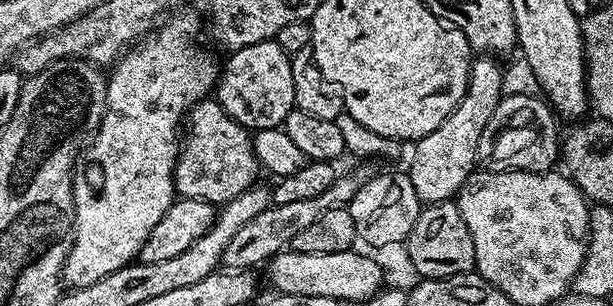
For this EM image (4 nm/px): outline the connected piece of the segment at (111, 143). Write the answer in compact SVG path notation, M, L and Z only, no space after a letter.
M179 18L172 26L167 26L163 31L161 30L154 36L148 36L130 47L114 63L107 80L107 108L103 111L103 118L99 121L99 129L95 131L89 145L79 155L79 161L75 168L75 239L71 245L69 256L63 265L62 281L66 285L68 282L68 287L80 290L89 284L97 284L97 280L117 272L122 266L132 265L138 259L145 240L149 240L149 232L153 228L153 224L157 224L157 220L161 220L161 216L165 216L165 212L169 212L171 203L176 201L175 159L179 156L181 127L184 125L191 107L197 105L198 102L202 102L216 89L221 66L218 61L215 63L215 58L209 51L202 50L197 43L191 42L191 34L195 34L199 30L197 23L190 22L187 18Z

